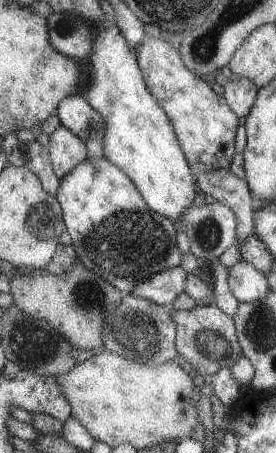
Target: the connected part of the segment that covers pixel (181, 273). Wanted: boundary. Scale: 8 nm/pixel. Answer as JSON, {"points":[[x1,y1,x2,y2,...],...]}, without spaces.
{"points":[[181,265,173,268,163,268,161,272,155,272,143,280,139,280,131,292,127,295,144,297,145,299,156,301,157,304,165,304,170,307,173,300,184,292,186,272]]}

